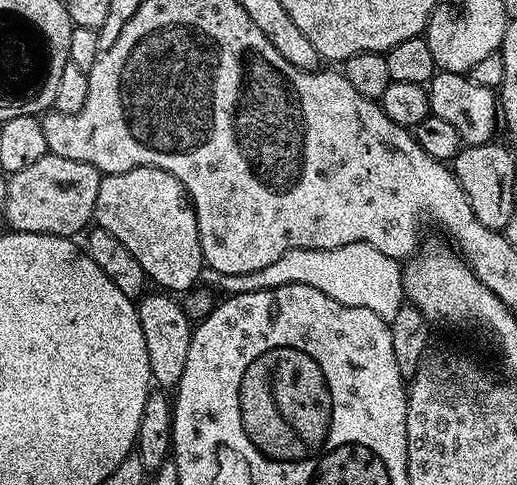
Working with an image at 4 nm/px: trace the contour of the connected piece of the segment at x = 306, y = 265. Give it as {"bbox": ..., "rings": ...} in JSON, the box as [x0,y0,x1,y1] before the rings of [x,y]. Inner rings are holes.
{"bbox":[199,242,406,322],"rings":[[[362,242],[330,250],[286,250],[282,258],[277,258],[270,262],[270,266],[262,266],[262,270],[254,270],[250,274],[222,276],[218,270],[206,266],[200,271],[199,283],[228,296],[270,290],[287,284],[314,286],[314,290],[322,290],[322,294],[326,294],[326,298],[334,298],[334,302],[342,302],[346,306],[362,306],[362,310],[374,310],[374,314],[389,322],[406,303],[401,261],[390,258],[382,254],[382,250],[374,250],[374,246]]]}

